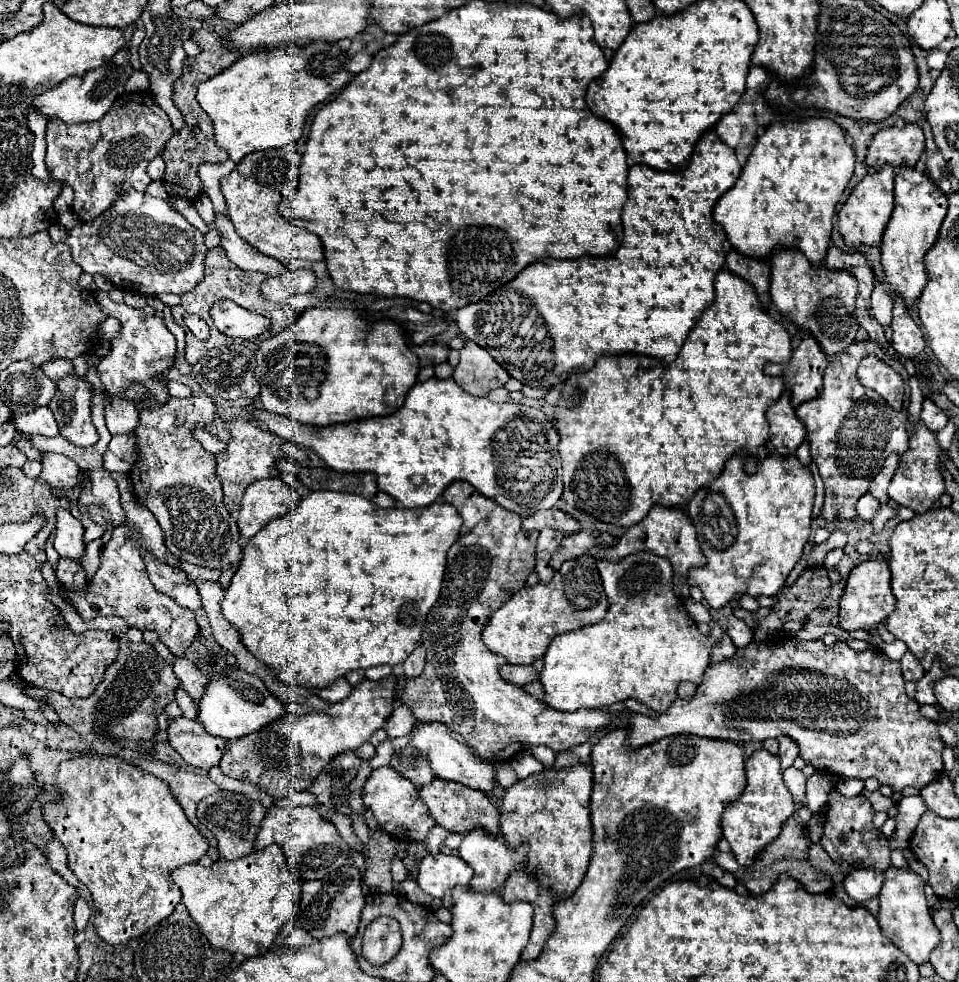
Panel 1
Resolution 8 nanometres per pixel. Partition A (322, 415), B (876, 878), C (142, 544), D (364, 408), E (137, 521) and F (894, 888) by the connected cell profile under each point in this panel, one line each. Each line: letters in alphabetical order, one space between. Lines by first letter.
A D
B
C E
F

